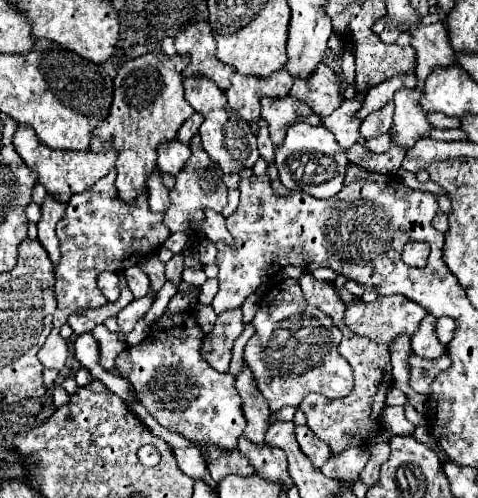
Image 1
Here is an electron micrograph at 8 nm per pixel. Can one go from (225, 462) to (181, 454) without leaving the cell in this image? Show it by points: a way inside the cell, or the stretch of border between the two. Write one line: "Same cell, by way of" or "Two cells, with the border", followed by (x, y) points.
Two cells, with the border (205, 453), (207, 459)

